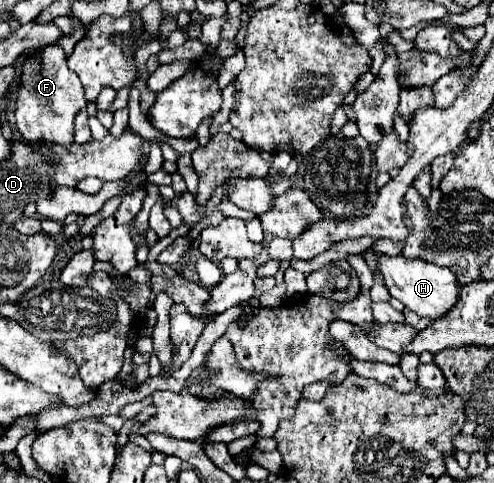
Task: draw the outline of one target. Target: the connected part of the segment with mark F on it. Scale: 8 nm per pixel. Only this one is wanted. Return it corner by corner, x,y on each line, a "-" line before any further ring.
46,45
26,55
18,73
16,89
16,129
30,145
56,143
70,147
74,143
74,117
86,107
80,79
68,69
66,53
58,45

